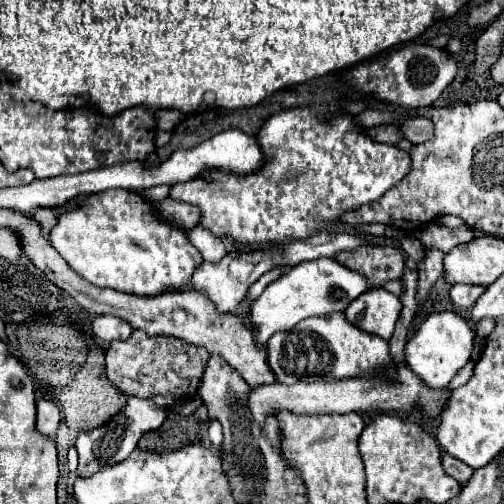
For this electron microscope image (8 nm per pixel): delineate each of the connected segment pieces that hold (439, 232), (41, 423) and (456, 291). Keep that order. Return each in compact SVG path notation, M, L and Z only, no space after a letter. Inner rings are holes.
M435 223L425 225L419 231L419 239L423 241L425 247L437 247L443 253L451 251L455 245L461 243L469 243L475 237L475 233L469 227L459 227L459 229L447 229L447 227L439 227Z
M45 397L37 399L37 429L47 437L53 437L61 421L61 413L57 405Z
M453 285L451 287L451 301L457 307L471 309L473 301L477 301L477 297L481 297L481 293L485 293L485 289L477 287L477 285Z

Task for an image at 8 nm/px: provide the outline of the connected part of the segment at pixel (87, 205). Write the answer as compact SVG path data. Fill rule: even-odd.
M109 189L85 197L75 211L67 211L57 219L49 237L67 265L89 283L131 295L159 295L169 287L185 287L191 281L195 267L203 261L201 253L187 239L187 233L171 227L169 221L161 221L161 217L153 217L153 209L149 209L145 197L123 189Z

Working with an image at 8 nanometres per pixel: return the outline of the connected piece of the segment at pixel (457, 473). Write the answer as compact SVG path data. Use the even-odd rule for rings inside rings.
M445 453L445 455L441 457L441 463L443 463L445 473L449 473L453 479L457 479L457 481L461 481L461 483L469 481L469 477L471 477L471 467L465 465L463 461L459 461L459 459L451 457L449 453Z

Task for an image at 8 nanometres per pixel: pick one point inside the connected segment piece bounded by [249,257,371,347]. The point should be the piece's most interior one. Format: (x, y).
(322, 286)

